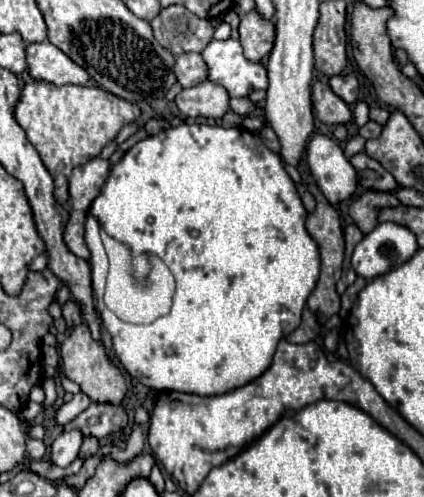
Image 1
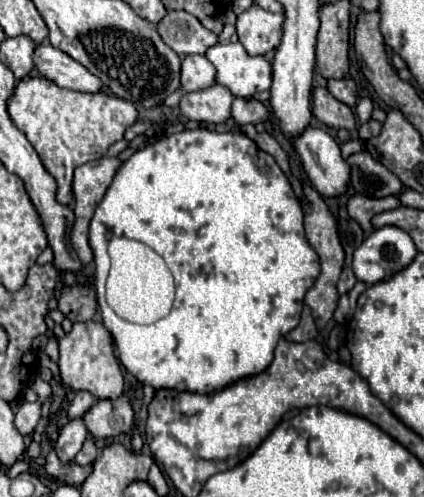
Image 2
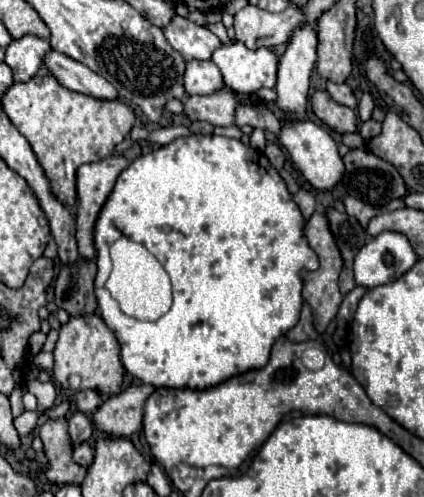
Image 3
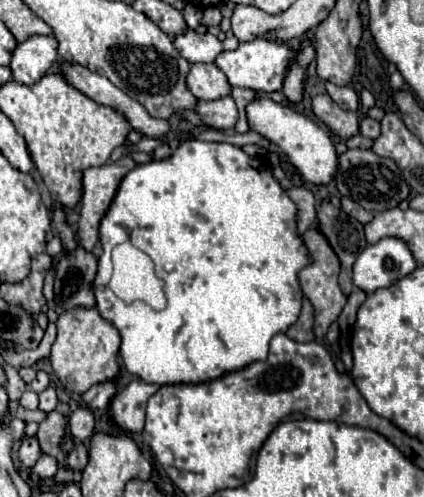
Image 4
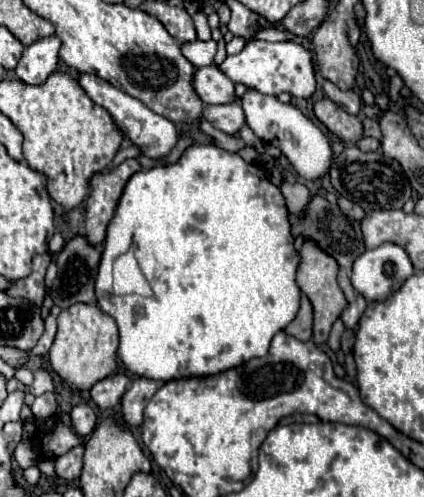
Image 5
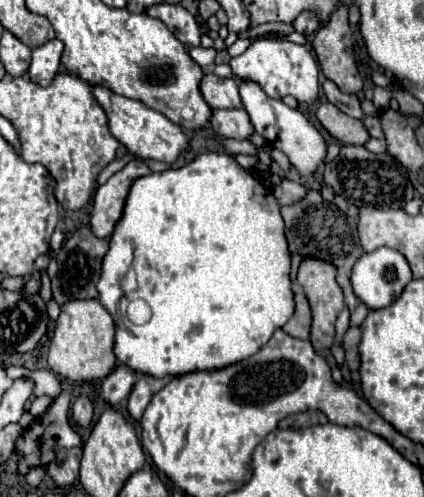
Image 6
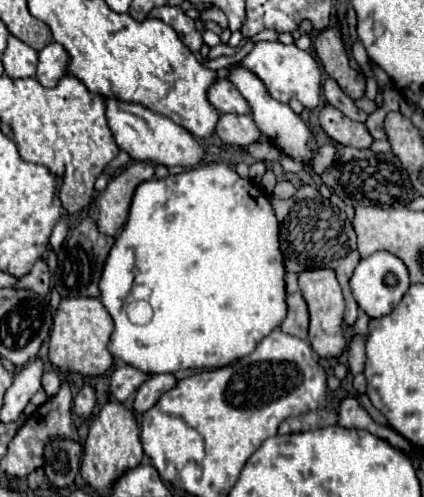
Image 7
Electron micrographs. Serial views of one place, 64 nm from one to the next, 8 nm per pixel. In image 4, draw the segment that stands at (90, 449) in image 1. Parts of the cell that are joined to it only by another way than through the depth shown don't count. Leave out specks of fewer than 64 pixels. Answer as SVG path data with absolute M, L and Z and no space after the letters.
M76 444L68 454L66 466L76 468L76 470L84 470L86 464L88 464L88 448L84 444Z

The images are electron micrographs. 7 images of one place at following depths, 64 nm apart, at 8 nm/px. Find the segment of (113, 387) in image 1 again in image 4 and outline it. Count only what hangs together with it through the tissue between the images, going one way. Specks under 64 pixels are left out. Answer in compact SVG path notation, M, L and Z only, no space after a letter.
M72 308L58 316L58 338L50 352L50 364L54 368L56 378L68 386L72 392L86 392L88 388L114 382L120 376L118 352L120 352L120 336L118 330L104 320L96 308Z

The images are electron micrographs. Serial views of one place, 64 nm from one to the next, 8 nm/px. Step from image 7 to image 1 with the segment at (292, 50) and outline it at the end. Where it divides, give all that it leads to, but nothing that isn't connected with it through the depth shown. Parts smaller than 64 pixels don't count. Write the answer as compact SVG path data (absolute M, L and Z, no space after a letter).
M212 40L202 50L202 58L208 66L208 80L222 84L232 98L242 98L252 90L266 90L268 86L266 68L248 62L238 40Z

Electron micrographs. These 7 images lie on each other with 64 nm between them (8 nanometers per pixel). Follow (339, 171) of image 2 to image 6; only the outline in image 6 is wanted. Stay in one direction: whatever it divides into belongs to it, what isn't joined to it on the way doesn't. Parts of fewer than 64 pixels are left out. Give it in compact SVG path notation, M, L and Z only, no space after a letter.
M242 82L242 86L240 86L240 98L242 98L244 110L250 116L254 132L260 134L260 136L264 136L270 142L270 146L282 150L288 156L290 164L302 176L312 176L324 164L326 142L324 142L322 134L314 128L314 124L308 122L306 116L298 108L290 108L282 100L266 96L262 92L262 88L258 84L254 84L254 82Z

